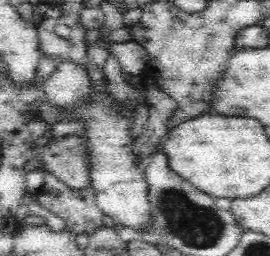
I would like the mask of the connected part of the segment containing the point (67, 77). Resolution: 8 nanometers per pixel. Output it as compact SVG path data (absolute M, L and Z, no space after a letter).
M62 59L49 79L42 82L46 101L52 106L75 110L81 99L87 98L91 82L86 68L73 59Z

